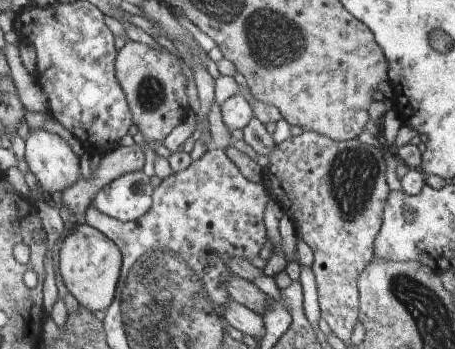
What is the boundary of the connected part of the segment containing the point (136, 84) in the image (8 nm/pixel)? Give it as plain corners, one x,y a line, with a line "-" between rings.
129,40
117,55
116,69
119,85
125,91
127,101
130,101
131,113
134,113
135,127
143,134
144,145
149,146
150,141
164,141
190,113
185,76
181,73
179,61
166,49
159,52
147,44

